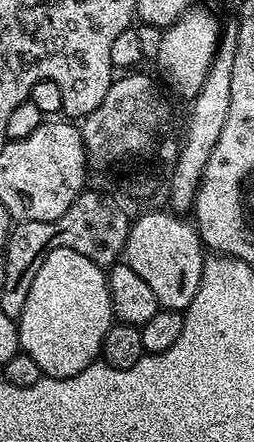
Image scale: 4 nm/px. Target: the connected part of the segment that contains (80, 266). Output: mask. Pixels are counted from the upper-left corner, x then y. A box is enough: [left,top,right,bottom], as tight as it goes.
[17,249,115,377]

